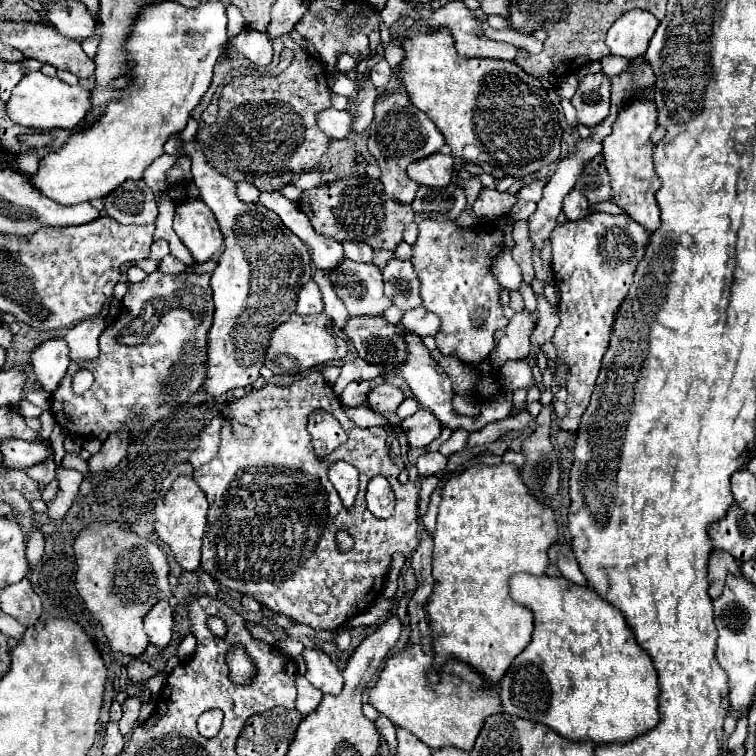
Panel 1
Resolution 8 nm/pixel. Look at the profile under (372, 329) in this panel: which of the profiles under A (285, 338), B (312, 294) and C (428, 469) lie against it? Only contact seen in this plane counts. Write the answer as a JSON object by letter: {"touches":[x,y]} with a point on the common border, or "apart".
{"A":{"touches":[344,336]},"B":"apart","C":"apart"}

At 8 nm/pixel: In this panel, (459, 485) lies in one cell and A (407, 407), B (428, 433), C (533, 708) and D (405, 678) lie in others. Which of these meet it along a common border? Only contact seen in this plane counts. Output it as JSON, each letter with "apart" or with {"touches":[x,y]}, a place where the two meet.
{"A":"apart","B":"apart","C":{"touches":[521,605]},"D":{"touches":[431,636]}}

